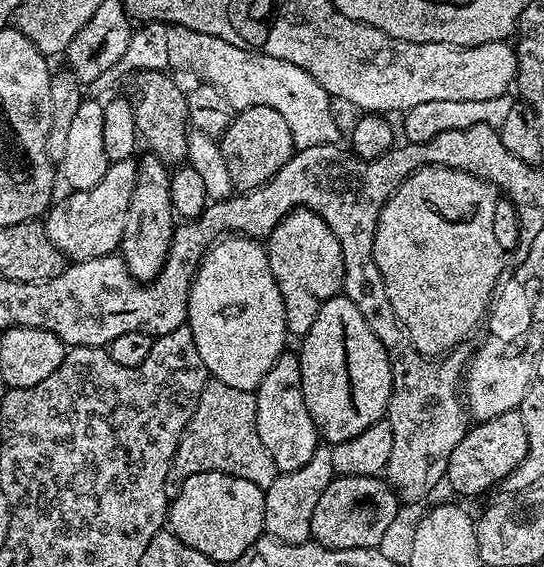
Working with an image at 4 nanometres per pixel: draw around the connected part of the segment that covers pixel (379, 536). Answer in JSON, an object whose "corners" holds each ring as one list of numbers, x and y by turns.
{"corners":[[336,476,322,492,314,508,312,538,319,546,331,550,346,548,379,547,388,529,396,522,396,513,402,507,401,499,383,477,377,476]]}

